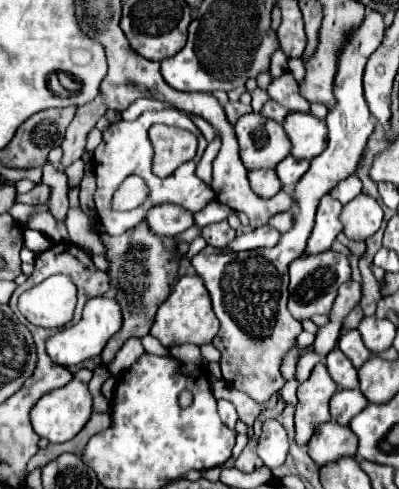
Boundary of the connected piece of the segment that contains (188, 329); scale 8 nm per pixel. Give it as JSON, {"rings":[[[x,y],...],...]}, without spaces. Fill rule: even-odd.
{"rings":[[[186,274],[176,282],[176,286],[172,288],[166,302],[158,308],[150,334],[154,338],[158,338],[162,342],[162,346],[170,348],[170,346],[186,344],[186,342],[196,344],[196,346],[200,346],[204,342],[212,342],[212,338],[218,334],[218,330],[220,330],[220,322],[218,322],[216,314],[212,312],[210,294],[208,294],[202,278],[198,274],[194,274],[194,276]]]}

